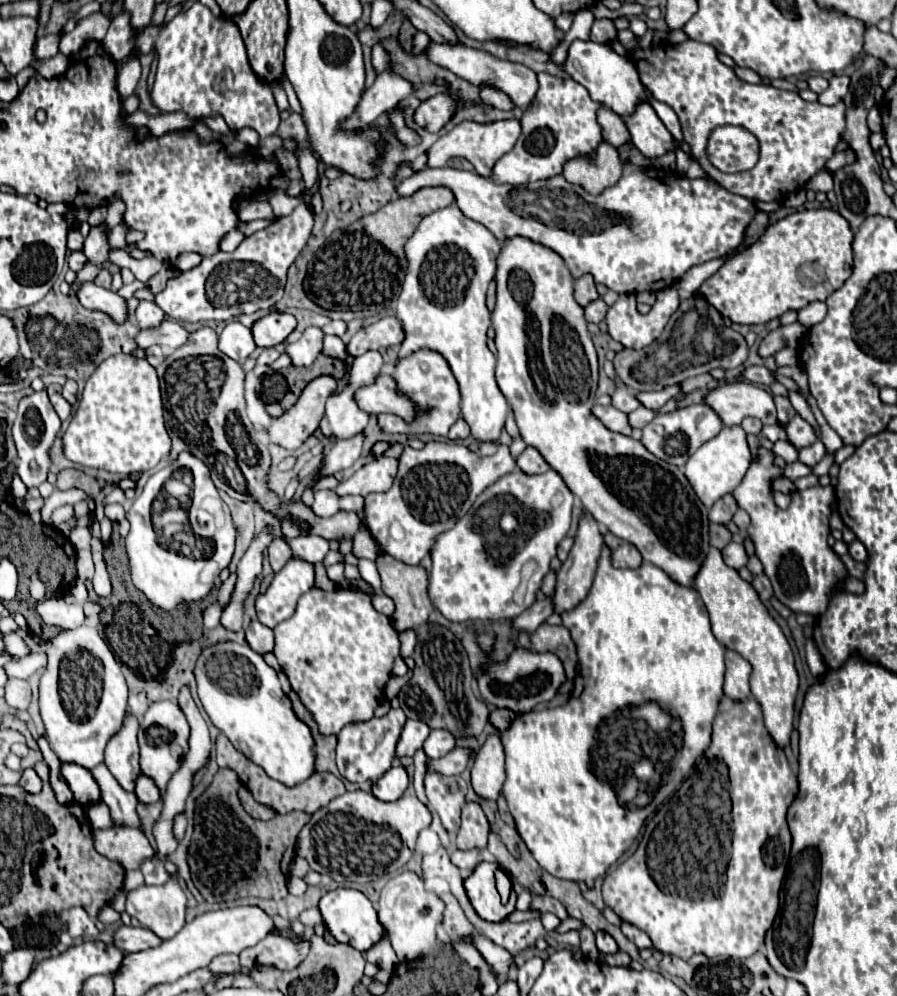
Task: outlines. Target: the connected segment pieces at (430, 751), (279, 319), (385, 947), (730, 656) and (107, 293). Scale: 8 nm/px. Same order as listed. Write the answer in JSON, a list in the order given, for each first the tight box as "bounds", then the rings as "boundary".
[{"bounds":[424,730,456,760],"boundary":[[[432,730],[424,742],[424,752],[436,760],[456,748],[456,736],[450,730]]]},{"bounds":[252,312,296,348],"boundary":[[[272,312],[264,318],[260,318],[254,326],[252,326],[252,334],[256,340],[256,346],[260,348],[272,348],[282,344],[290,332],[296,328],[296,318],[292,314],[278,314]]]},{"bounds":[366,938,398,972],"boundary":[[[382,938],[376,946],[372,946],[372,950],[366,952],[366,960],[378,968],[384,968],[386,972],[392,972],[398,966],[396,952],[392,950],[388,938]]]},{"bounds":[724,650,752,700],"boundary":[[[726,650],[726,682],[724,692],[732,700],[746,700],[750,698],[748,690],[748,678],[752,674],[752,666],[740,658],[734,650]]]},{"bounds":[78,282,128,324],"boundary":[[[88,282],[80,288],[78,300],[88,310],[100,310],[100,312],[108,314],[116,324],[124,324],[128,320],[126,300],[112,290],[96,286],[94,282]]]}]

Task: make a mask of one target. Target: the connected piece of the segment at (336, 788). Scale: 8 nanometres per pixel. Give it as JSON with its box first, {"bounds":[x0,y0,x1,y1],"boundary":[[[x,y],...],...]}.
{"bounds":[216,734,346,814],"boundary":[[[218,734],[218,738],[216,738],[216,760],[218,760],[218,766],[230,768],[230,770],[234,770],[234,772],[238,774],[240,782],[252,792],[252,796],[254,796],[256,802],[260,802],[260,804],[264,804],[264,806],[276,810],[278,814],[288,814],[288,812],[292,812],[292,810],[306,810],[306,812],[312,814],[312,812],[320,810],[322,806],[328,806],[328,802],[334,800],[338,794],[344,794],[344,792],[346,792],[342,780],[338,780],[338,778],[332,776],[332,774],[320,774],[320,772],[312,774],[310,780],[306,780],[304,784],[294,786],[294,788],[288,788],[288,786],[284,786],[284,784],[280,784],[280,782],[268,778],[266,772],[264,772],[260,766],[256,766],[254,762],[250,762],[244,754],[240,754],[240,752],[230,744],[230,740],[228,740],[224,734]]]}

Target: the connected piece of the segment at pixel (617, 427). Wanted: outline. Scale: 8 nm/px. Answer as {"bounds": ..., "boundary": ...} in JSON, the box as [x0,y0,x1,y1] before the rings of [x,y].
{"bounds":[592,406,632,436],"boundary":[[[594,406],[592,412],[606,424],[606,428],[610,428],[612,432],[620,432],[620,434],[626,434],[630,436],[632,434],[632,426],[628,422],[628,414],[616,410],[614,406]]]}

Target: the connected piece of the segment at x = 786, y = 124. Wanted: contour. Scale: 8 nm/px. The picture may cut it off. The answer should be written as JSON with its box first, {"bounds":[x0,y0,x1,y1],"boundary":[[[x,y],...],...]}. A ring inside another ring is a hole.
{"bounds":[610,40,846,202],"boundary":[[[612,40],[610,46],[618,54],[628,56],[636,66],[642,84],[648,90],[652,90],[652,96],[656,100],[668,104],[676,112],[676,116],[682,124],[684,140],[690,144],[690,154],[700,162],[700,166],[706,170],[706,174],[712,180],[720,182],[720,186],[724,186],[726,190],[732,190],[732,194],[740,194],[744,198],[762,200],[762,202],[782,202],[790,192],[802,188],[808,182],[808,178],[812,178],[818,172],[824,172],[826,162],[836,154],[836,144],[842,138],[846,125],[844,102],[838,102],[836,106],[824,106],[820,102],[806,102],[796,92],[778,90],[778,88],[766,86],[766,84],[748,84],[748,82],[740,80],[732,68],[724,66],[718,60],[718,52],[714,46],[708,46],[708,44],[696,42],[696,40],[686,40],[682,44],[670,44],[670,42],[652,44],[650,48],[636,46],[632,50],[628,50],[624,44],[620,44],[620,40]],[[728,124],[742,126],[758,138],[760,160],[752,170],[726,174],[726,172],[720,172],[708,160],[706,146],[708,146],[710,134],[718,126],[728,126]]]}

